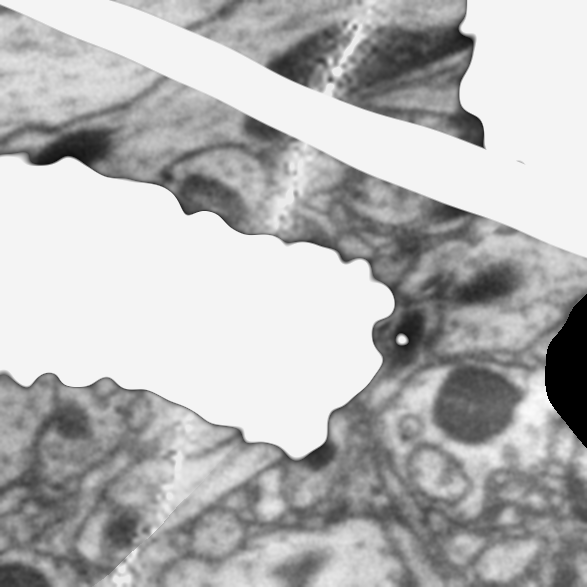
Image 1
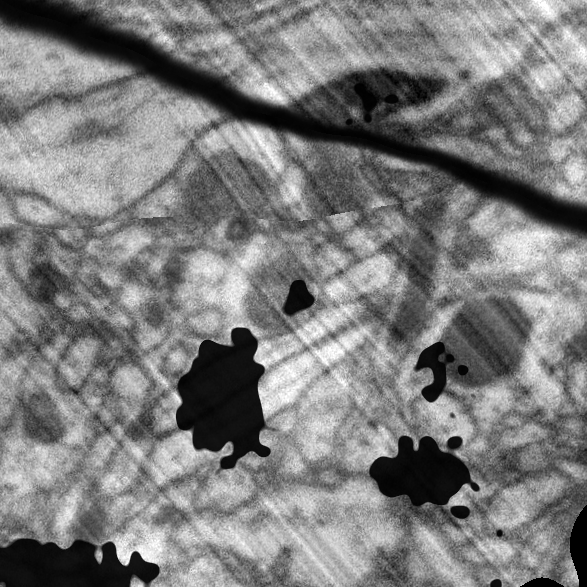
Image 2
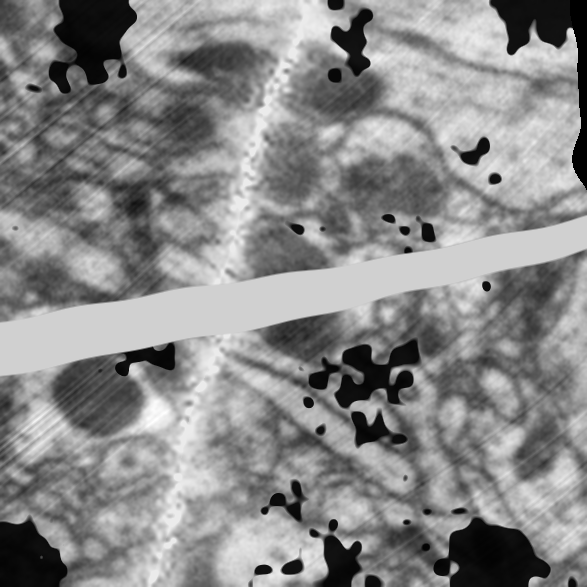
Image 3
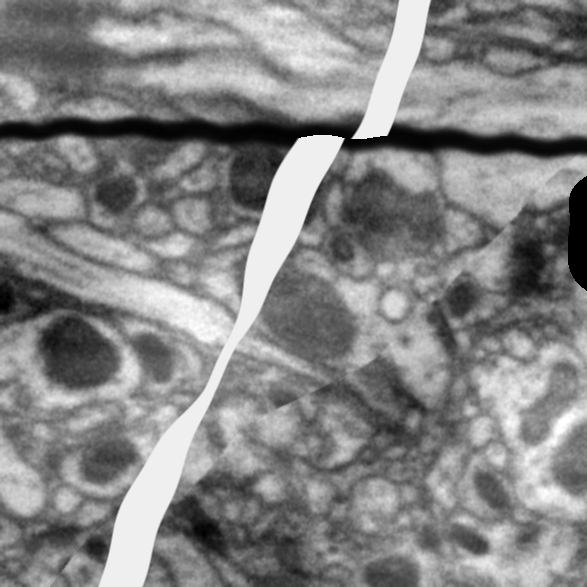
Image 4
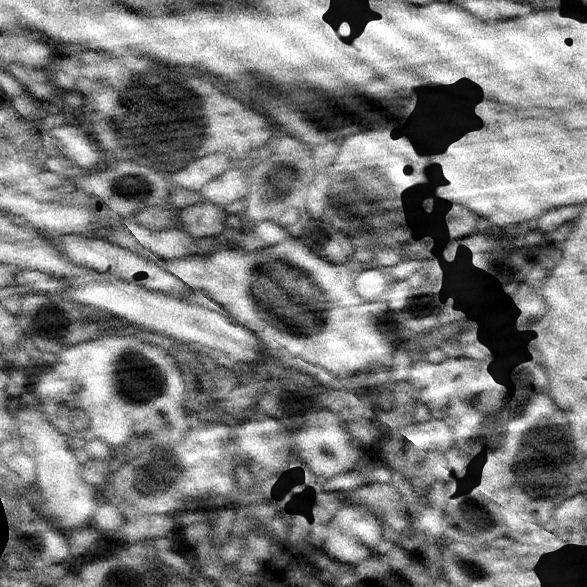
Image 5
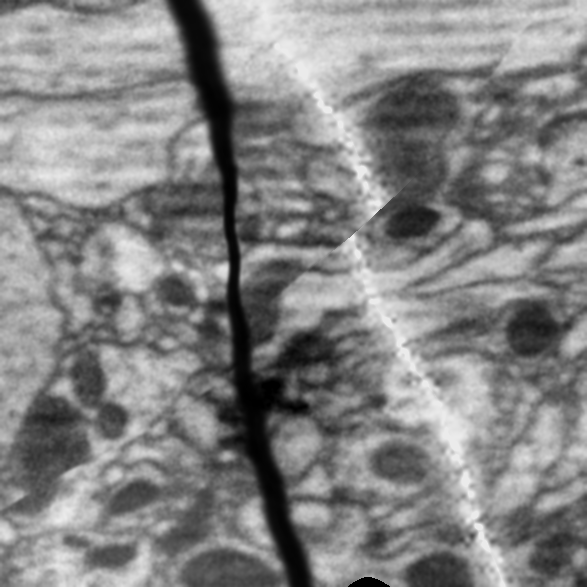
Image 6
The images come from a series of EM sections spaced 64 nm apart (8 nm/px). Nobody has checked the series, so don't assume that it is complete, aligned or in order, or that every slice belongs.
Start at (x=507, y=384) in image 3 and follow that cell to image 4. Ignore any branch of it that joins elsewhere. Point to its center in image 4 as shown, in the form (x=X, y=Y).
(x=518, y=341)

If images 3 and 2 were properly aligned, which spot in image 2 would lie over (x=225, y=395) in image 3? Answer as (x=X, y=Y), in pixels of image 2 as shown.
(x=348, y=379)

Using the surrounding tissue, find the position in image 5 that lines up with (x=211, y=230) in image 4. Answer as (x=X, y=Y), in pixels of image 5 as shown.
(x=225, y=235)

